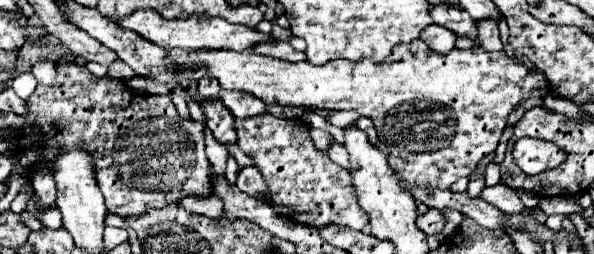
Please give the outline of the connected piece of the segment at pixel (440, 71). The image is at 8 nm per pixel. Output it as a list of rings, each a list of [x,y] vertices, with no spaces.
[[[415,39],[411,43],[399,43],[399,47],[395,47],[395,51],[391,53],[389,59],[385,59],[383,63],[375,63],[375,61],[359,61],[359,63],[353,63],[353,61],[347,61],[347,59],[337,59],[337,61],[329,61],[325,65],[311,65],[307,61],[301,61],[301,63],[289,63],[289,61],[281,61],[281,59],[273,59],[273,57],[265,57],[265,55],[255,55],[255,53],[237,53],[237,51],[225,51],[225,57],[221,55],[221,51],[169,51],[169,59],[177,65],[177,63],[183,63],[185,67],[205,67],[209,75],[213,75],[223,89],[239,89],[239,91],[245,91],[245,93],[251,93],[255,95],[257,99],[261,99],[263,103],[279,103],[279,105],[299,105],[299,107],[315,107],[315,109],[333,109],[333,111],[343,111],[343,109],[355,109],[359,115],[363,117],[369,117],[373,123],[375,123],[375,129],[377,129],[377,135],[379,135],[379,141],[385,143],[389,147],[389,165],[391,169],[397,171],[397,177],[399,177],[399,183],[403,189],[411,191],[411,187],[415,185],[431,185],[431,187],[451,187],[459,177],[469,177],[475,167],[479,165],[479,161],[483,157],[487,157],[491,151],[497,149],[499,145],[499,139],[501,139],[501,133],[507,125],[507,115],[511,113],[511,109],[521,101],[521,99],[527,99],[527,97],[541,97],[545,99],[549,95],[549,83],[547,83],[547,77],[537,71],[537,69],[531,69],[511,57],[507,57],[505,51],[497,51],[497,53],[489,53],[489,51],[483,51],[481,47],[473,47],[473,49],[455,49],[447,55],[439,55],[435,51],[431,51],[421,39]]]

